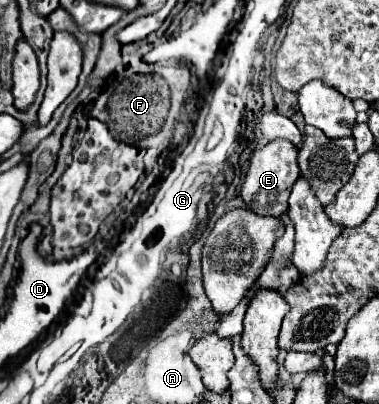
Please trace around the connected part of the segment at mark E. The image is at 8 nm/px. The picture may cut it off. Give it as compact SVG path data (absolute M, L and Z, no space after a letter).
M282 139L266 143L264 147L252 153L250 167L242 183L242 199L250 211L254 211L256 215L270 215L270 217L280 217L286 213L290 189L300 175L296 155L298 155L296 147L290 145L290 141L282 141Z

